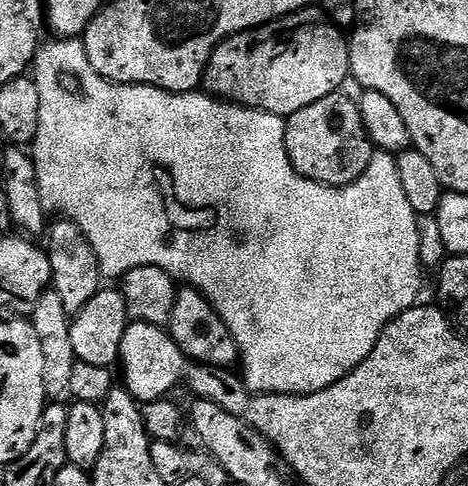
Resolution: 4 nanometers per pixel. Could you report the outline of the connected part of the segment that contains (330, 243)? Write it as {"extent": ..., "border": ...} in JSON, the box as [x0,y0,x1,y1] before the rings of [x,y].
{"extent":[31,37,421,395],"border":[[[53,37],[50,40],[50,43],[49,40],[42,42],[37,58],[31,68],[31,78],[39,89],[39,101],[41,102],[39,105],[39,129],[31,144],[31,154],[35,161],[35,173],[39,173],[39,189],[41,190],[46,212],[53,214],[54,211],[54,216],[69,219],[75,225],[79,225],[79,229],[83,229],[83,237],[87,237],[87,241],[91,241],[91,249],[95,249],[95,257],[99,257],[101,274],[106,280],[120,280],[121,276],[127,274],[131,269],[158,267],[168,273],[174,281],[180,281],[182,284],[195,288],[212,305],[215,313],[219,313],[219,317],[223,321],[223,325],[227,325],[231,337],[235,337],[239,367],[242,367],[240,370],[243,372],[245,385],[250,391],[259,395],[314,395],[331,385],[335,385],[343,377],[350,375],[373,352],[379,337],[383,333],[383,329],[389,322],[393,319],[398,319],[403,312],[418,306],[420,299],[417,298],[421,295],[421,235],[417,232],[419,216],[413,212],[411,204],[407,201],[407,196],[403,193],[403,184],[399,181],[399,169],[394,156],[388,153],[374,153],[367,165],[367,169],[363,173],[363,177],[359,177],[346,187],[328,187],[326,183],[316,183],[310,179],[304,179],[291,165],[291,161],[287,157],[285,119],[282,116],[268,115],[265,111],[254,111],[247,107],[234,105],[228,101],[222,101],[216,97],[210,97],[205,93],[178,93],[175,91],[161,91],[158,87],[112,83],[111,80],[104,79],[102,75],[95,73],[95,69],[91,69],[91,61],[87,61],[85,45],[80,38],[62,39]]]}

